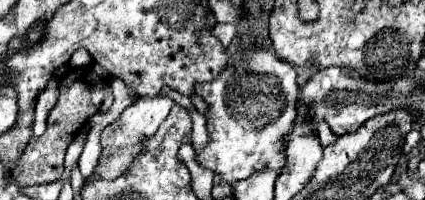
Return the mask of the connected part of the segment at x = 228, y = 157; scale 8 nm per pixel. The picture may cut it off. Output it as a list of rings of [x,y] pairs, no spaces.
[[[256,51],[250,59],[228,65],[218,79],[196,85],[194,93],[210,105],[206,125],[210,143],[196,155],[202,167],[218,173],[228,183],[246,179],[256,169],[284,167],[282,137],[292,129],[298,97],[296,71],[290,63],[278,59],[272,51]]]

